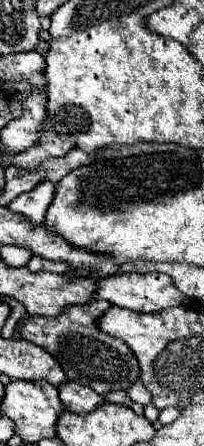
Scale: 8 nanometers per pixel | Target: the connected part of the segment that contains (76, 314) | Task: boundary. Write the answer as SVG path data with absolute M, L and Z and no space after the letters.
M93 301L91 305L73 305L59 313L57 317L37 317L27 315L19 327L25 341L43 347L65 371L67 379L91 387L99 395L109 391L127 391L135 381L139 381L139 363L133 351L123 345L121 339L109 337L99 329L99 317L111 307L107 301Z

